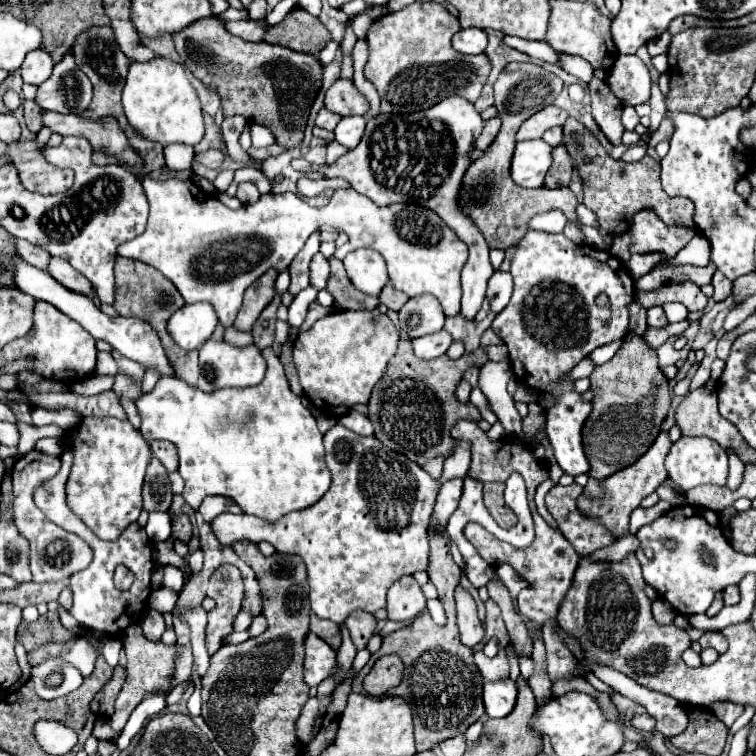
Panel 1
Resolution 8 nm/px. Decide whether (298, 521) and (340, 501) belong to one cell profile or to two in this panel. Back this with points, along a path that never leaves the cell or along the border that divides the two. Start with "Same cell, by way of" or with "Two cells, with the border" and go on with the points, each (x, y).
Same cell, by way of (328, 516), (337, 499)

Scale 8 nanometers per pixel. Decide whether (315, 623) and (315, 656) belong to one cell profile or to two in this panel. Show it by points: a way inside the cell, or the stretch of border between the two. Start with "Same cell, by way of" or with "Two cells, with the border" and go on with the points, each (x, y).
Two cells, with the border (309, 632), (313, 632), (318, 638), (324, 640), (326, 644), (329, 644), (335, 651), (337, 651)

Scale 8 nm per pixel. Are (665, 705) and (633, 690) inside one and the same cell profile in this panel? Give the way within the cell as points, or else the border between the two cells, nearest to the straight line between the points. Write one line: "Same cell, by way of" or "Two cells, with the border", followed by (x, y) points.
Same cell, by way of (650, 697)

